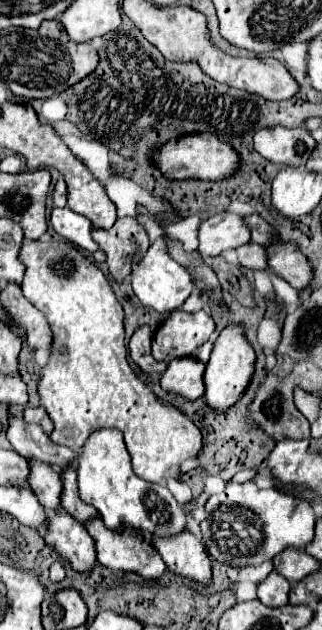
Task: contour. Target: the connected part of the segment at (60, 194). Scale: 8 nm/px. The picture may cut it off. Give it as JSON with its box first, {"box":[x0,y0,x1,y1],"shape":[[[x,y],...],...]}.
{"box":[53,178,67,208],"shape":[[[59,178],[57,184],[55,184],[55,190],[53,190],[53,204],[59,206],[59,208],[63,208],[63,206],[67,204],[67,188],[65,188],[63,178]]]}

